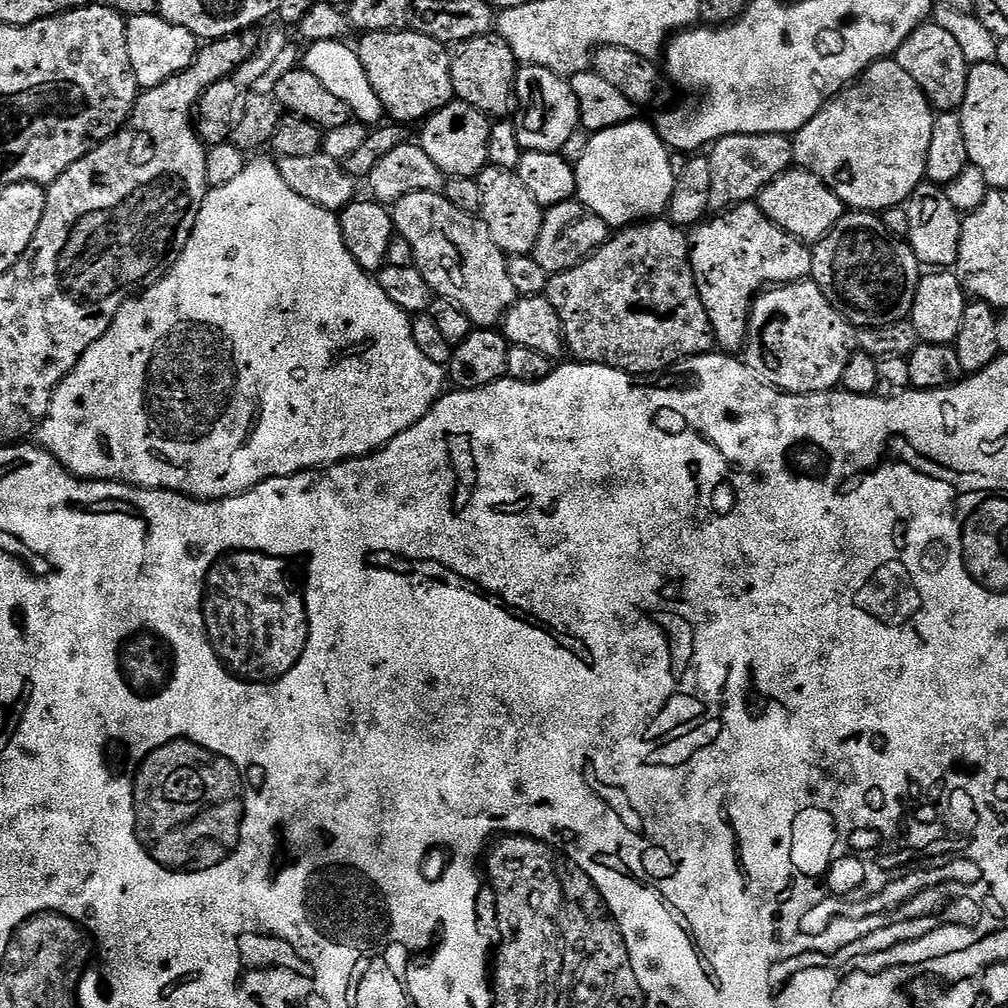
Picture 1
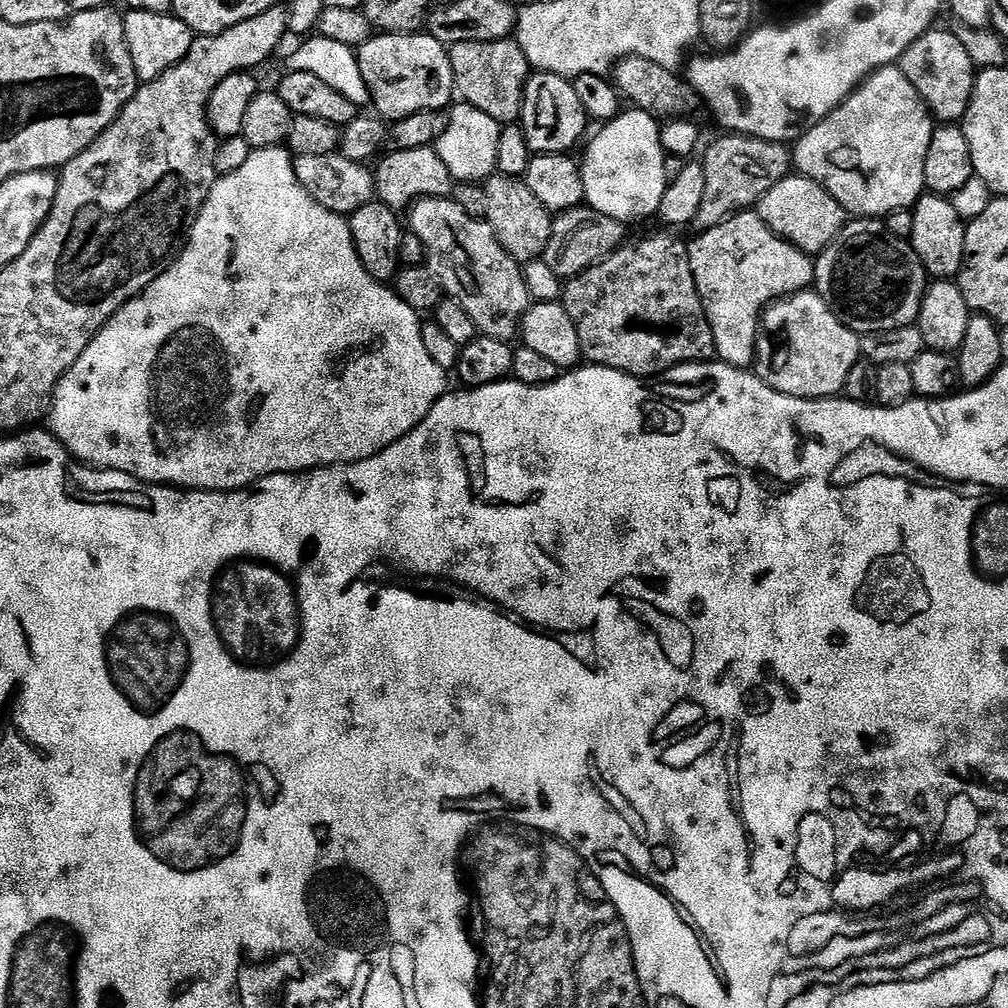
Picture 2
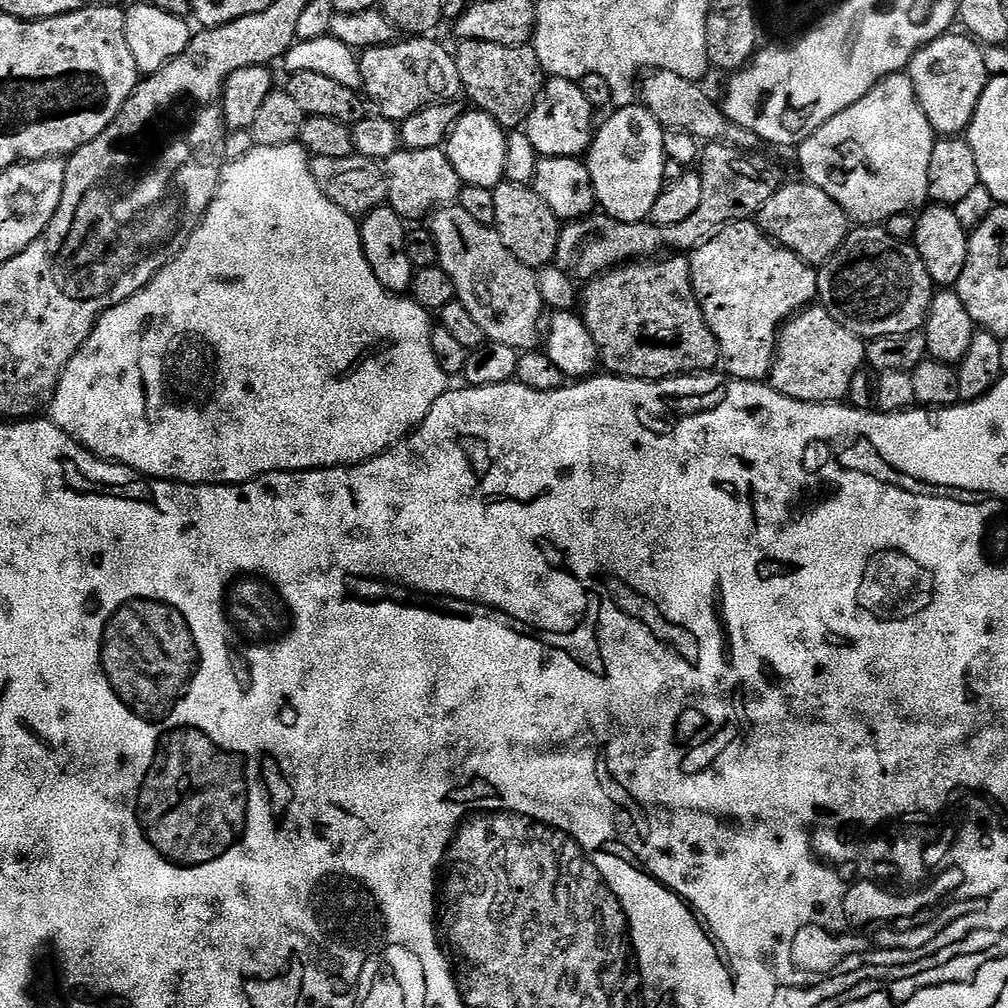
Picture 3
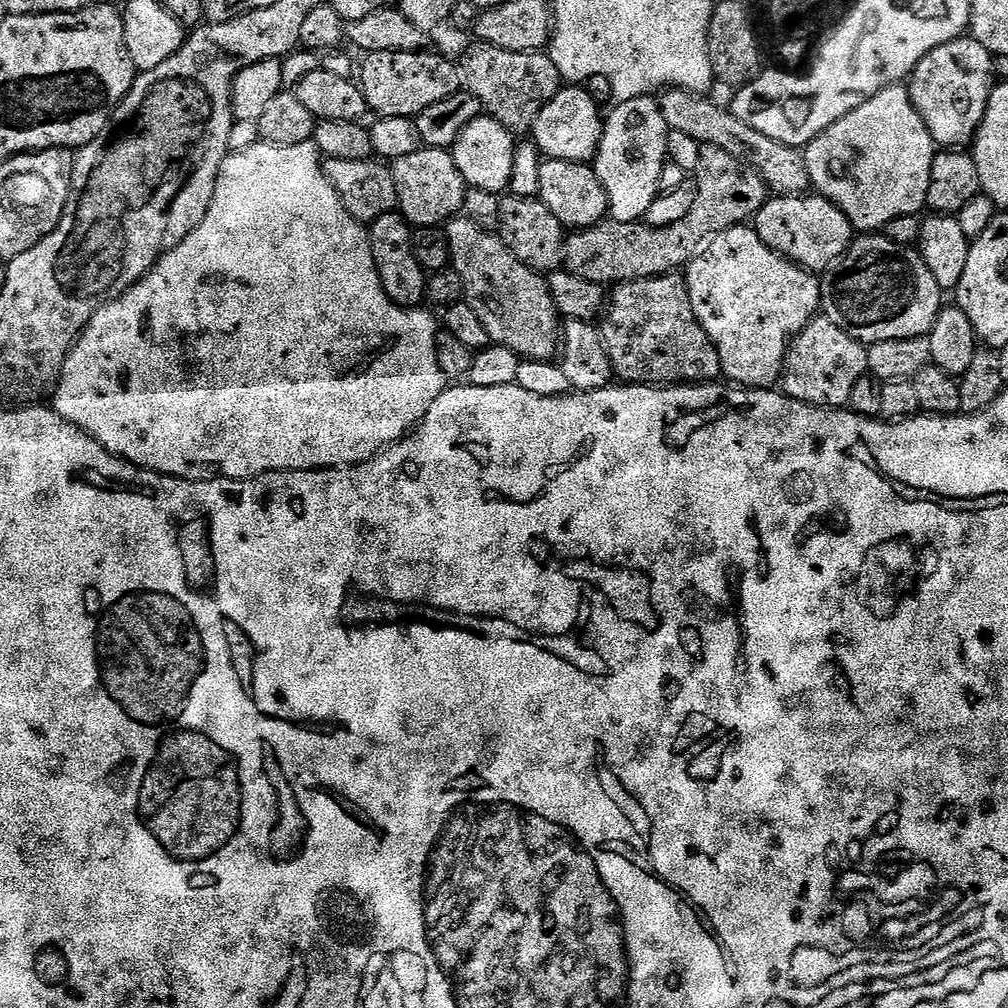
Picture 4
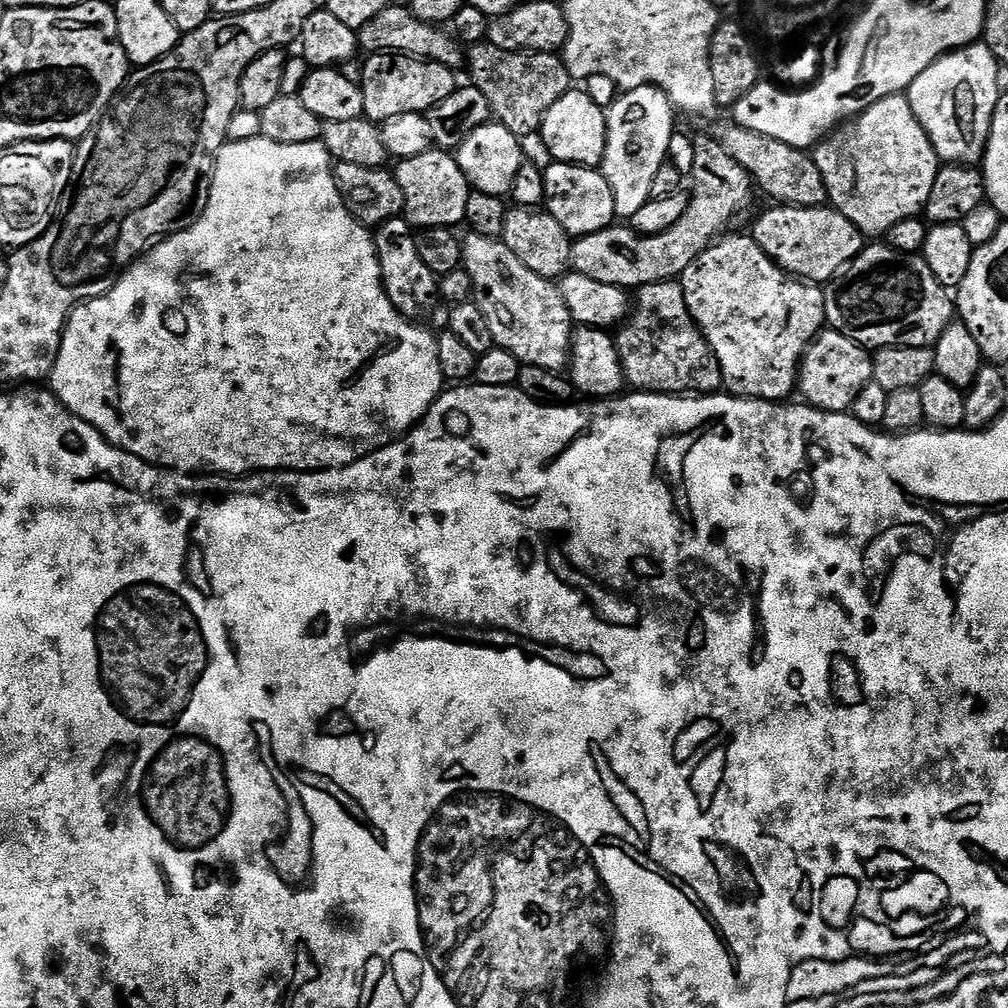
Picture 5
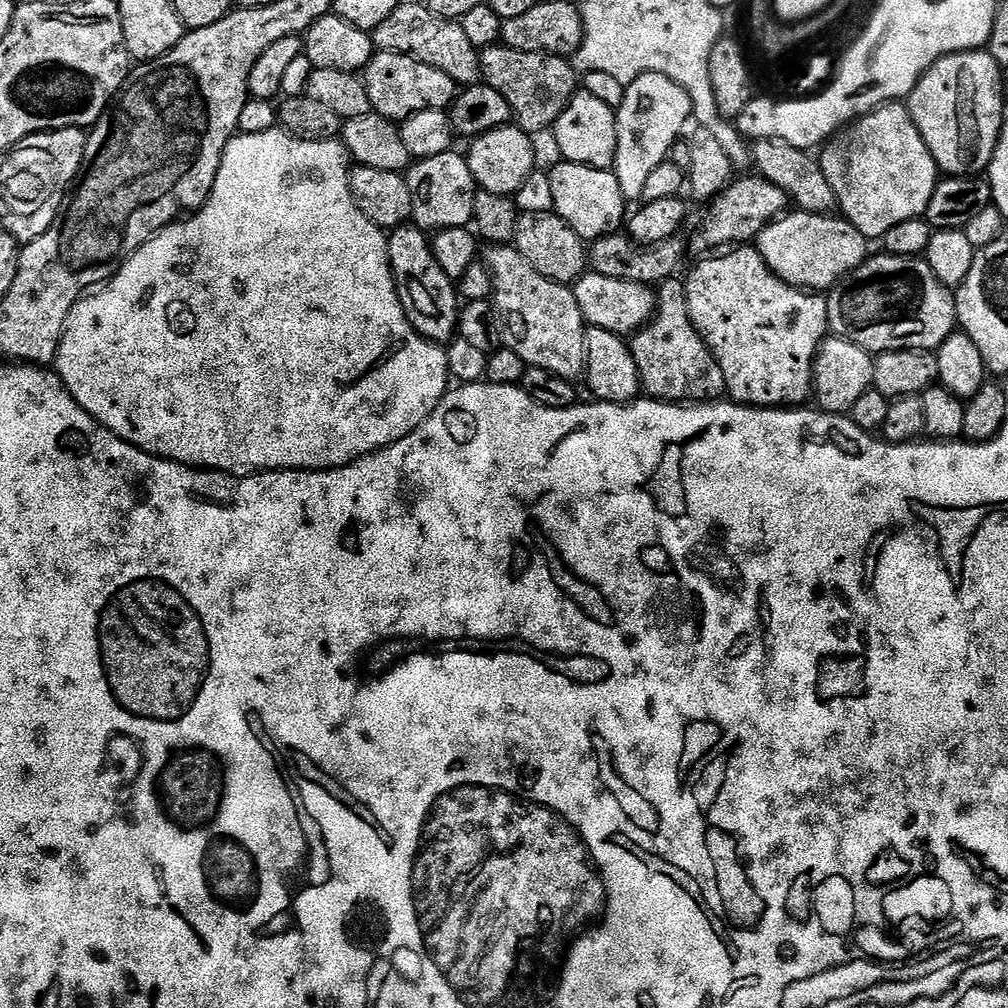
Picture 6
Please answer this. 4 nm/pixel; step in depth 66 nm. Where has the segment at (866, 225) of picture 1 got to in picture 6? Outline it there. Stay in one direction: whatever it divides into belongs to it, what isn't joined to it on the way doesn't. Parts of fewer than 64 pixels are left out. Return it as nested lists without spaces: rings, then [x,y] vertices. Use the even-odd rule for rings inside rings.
[[[869,255],[848,276],[843,276],[827,293],[828,327],[831,335],[862,346],[867,352],[897,352],[898,350],[918,350],[935,353],[957,331],[956,297],[938,282],[934,270],[930,270],[927,259],[911,256]]]

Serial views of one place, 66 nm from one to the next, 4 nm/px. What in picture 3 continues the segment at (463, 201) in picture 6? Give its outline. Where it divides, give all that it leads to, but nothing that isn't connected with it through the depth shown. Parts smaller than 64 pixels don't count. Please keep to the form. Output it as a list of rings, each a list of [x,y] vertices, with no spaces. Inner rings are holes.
[[[401,147],[397,152],[383,161],[386,182],[388,183],[387,207],[394,209],[405,222],[420,222],[423,218],[431,217],[439,208],[455,205],[460,198],[462,181],[458,178],[458,170],[450,166],[450,158],[443,147],[431,148],[430,150],[410,150]]]

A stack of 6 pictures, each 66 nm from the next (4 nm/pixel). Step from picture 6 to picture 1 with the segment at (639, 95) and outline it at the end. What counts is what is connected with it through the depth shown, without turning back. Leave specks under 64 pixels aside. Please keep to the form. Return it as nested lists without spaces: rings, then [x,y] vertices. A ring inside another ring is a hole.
[[[633,118],[626,124],[619,124],[601,132],[593,132],[587,137],[588,145],[575,161],[576,196],[580,203],[598,214],[608,224],[609,229],[619,230],[637,222],[647,222],[660,218],[668,211],[668,203],[674,190],[676,177],[670,172],[670,149],[660,138],[659,132],[651,123],[643,124],[639,118]]]

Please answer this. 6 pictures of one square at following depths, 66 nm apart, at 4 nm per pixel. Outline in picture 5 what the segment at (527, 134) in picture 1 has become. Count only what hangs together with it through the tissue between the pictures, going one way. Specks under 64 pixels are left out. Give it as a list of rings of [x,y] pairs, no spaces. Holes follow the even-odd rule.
[[[569,90],[546,110],[546,118],[542,122],[538,136],[544,139],[544,148],[552,155],[557,164],[580,164],[584,168],[600,168],[606,154],[606,138],[608,137],[608,117],[600,101],[588,92]]]

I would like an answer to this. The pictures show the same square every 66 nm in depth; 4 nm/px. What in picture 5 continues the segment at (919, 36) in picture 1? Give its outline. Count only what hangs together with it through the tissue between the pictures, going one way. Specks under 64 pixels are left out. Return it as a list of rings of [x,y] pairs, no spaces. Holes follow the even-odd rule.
[[[983,42],[968,44],[965,48],[954,48],[940,56],[908,88],[906,93],[914,118],[926,130],[937,156],[948,166],[976,166],[983,161],[984,151],[990,138],[990,126],[994,122],[994,110],[1001,98],[998,74],[1002,65]]]

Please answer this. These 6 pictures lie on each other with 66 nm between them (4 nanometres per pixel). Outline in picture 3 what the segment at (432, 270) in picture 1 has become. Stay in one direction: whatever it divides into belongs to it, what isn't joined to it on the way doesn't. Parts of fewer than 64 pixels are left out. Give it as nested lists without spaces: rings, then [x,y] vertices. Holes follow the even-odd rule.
[[[459,206],[433,212],[430,231],[438,246],[438,266],[450,274],[456,299],[470,310],[474,322],[482,326],[485,337],[502,342],[502,346],[510,346],[519,353],[535,349],[542,340],[540,312],[545,311],[542,294],[538,294],[536,272],[506,250],[495,227],[470,218],[470,214]]]

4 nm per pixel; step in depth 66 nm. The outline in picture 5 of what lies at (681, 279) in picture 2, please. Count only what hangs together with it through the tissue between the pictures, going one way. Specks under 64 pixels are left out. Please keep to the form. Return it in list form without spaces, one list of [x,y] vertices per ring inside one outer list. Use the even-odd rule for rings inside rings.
[[[676,280],[642,286],[634,296],[634,307],[614,336],[622,358],[624,379],[642,392],[669,394],[716,394],[724,388],[722,366],[694,322],[686,306],[682,286]]]

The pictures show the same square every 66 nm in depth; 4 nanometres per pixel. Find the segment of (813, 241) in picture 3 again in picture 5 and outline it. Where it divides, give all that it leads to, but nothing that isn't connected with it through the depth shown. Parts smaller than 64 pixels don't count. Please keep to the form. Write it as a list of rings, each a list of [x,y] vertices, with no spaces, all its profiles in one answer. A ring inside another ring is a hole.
[[[793,204],[768,206],[750,229],[753,240],[762,246],[782,271],[805,282],[825,285],[866,247],[866,237],[841,212],[831,206],[799,208]]]

